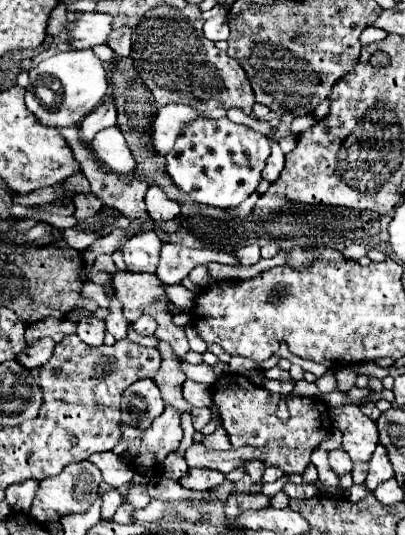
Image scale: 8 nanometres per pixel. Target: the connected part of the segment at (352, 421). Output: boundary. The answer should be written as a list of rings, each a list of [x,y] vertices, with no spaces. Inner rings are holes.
[[[342,404],[330,410],[334,428],[342,432],[342,446],[350,454],[352,462],[368,462],[376,444],[378,428],[376,422],[362,414],[356,404]]]

